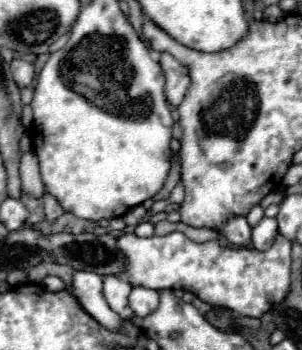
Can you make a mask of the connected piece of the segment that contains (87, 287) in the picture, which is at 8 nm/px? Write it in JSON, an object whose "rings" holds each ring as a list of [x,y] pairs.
{"rings":[[[74,273],[74,295],[78,297],[80,305],[108,331],[122,331],[124,323],[116,313],[108,307],[102,295],[102,277],[96,273]]]}

